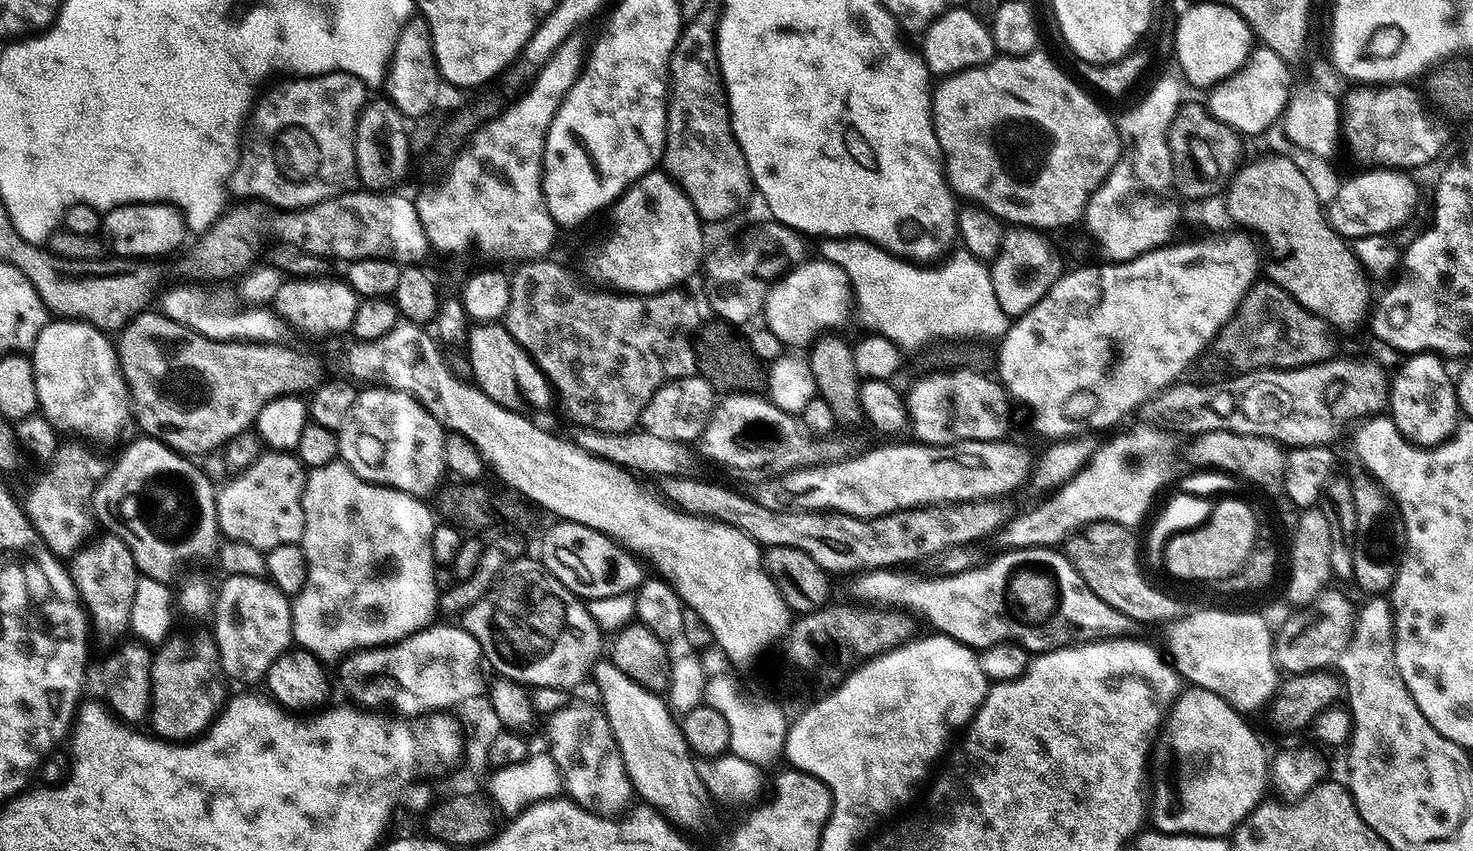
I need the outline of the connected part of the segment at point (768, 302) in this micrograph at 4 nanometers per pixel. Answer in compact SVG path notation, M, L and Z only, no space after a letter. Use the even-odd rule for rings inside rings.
M827 258L811 260L799 264L787 276L775 281L764 296L763 323L774 330L786 346L811 345L813 340L846 323L848 311L851 313L854 308L852 286L846 274Z

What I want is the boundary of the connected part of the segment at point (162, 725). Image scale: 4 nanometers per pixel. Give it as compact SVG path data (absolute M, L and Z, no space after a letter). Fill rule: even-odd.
M172 638L159 645L152 658L151 731L159 739L169 742L197 739L208 731L208 725L226 703L224 684L224 668L220 665L220 655L211 639L200 640L197 644L183 644Z

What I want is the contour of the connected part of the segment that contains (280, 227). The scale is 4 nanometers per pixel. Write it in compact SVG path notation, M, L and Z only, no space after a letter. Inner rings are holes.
M353 190L345 191L343 194L330 199L323 200L321 204L314 204L311 208L305 208L303 210L294 211L283 211L278 214L272 222L272 232L277 241L283 242L285 244L299 244L302 245L305 252L309 252L311 256L323 256L325 258L333 258L332 256L337 256L338 259L344 260L343 262L351 262L353 260L361 260L362 258L382 258L383 260L392 260L395 264L401 266L407 266L410 264L423 265L425 263L424 259L428 255L433 255L434 249L432 243L426 238L426 230L422 230L422 222L418 222L418 210L416 209L415 199L409 198L408 200L404 196L384 196L388 194L377 194L372 190L359 190L360 192L352 192Z

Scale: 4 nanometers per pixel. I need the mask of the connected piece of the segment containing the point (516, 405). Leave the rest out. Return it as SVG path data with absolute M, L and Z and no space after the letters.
M473 323L466 341L468 368L476 387L481 388L498 406L506 406L515 412L536 414L544 412L554 404L554 389L544 377L544 371L532 360L526 349L509 334L503 323Z

